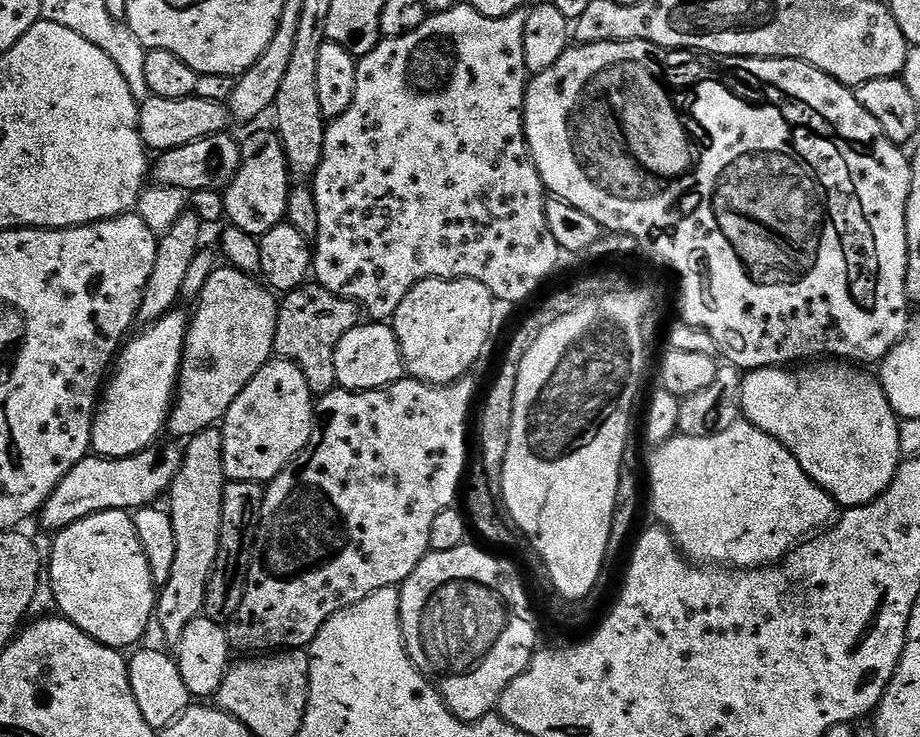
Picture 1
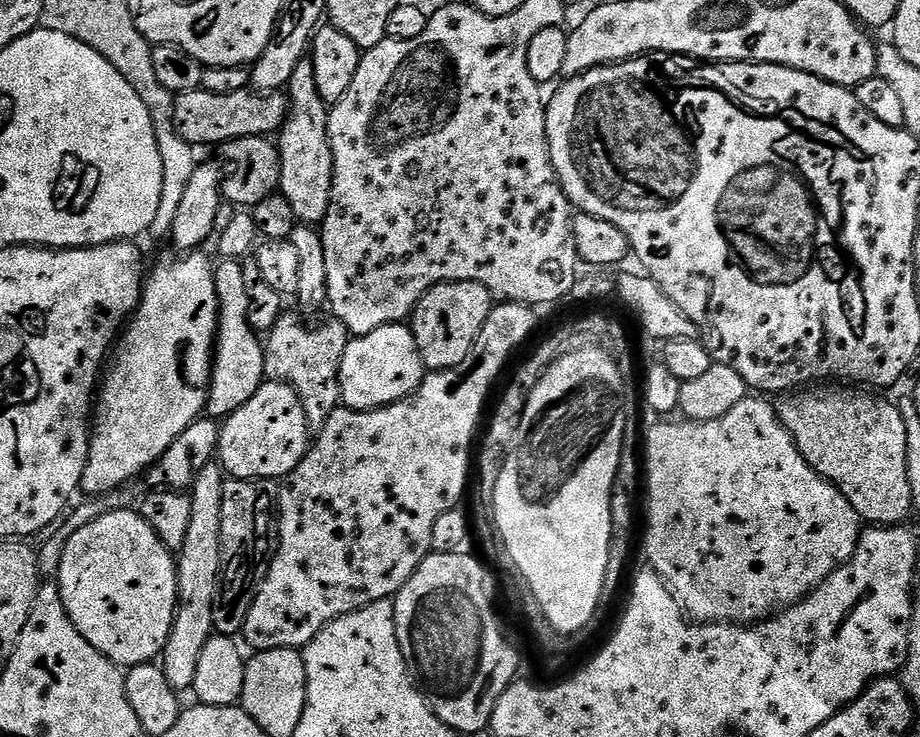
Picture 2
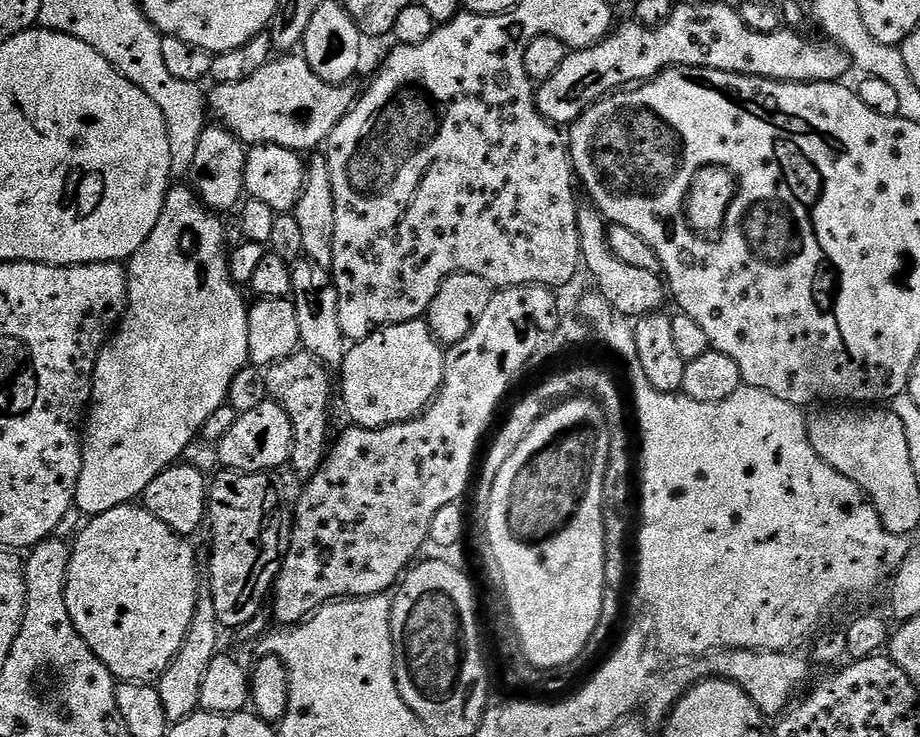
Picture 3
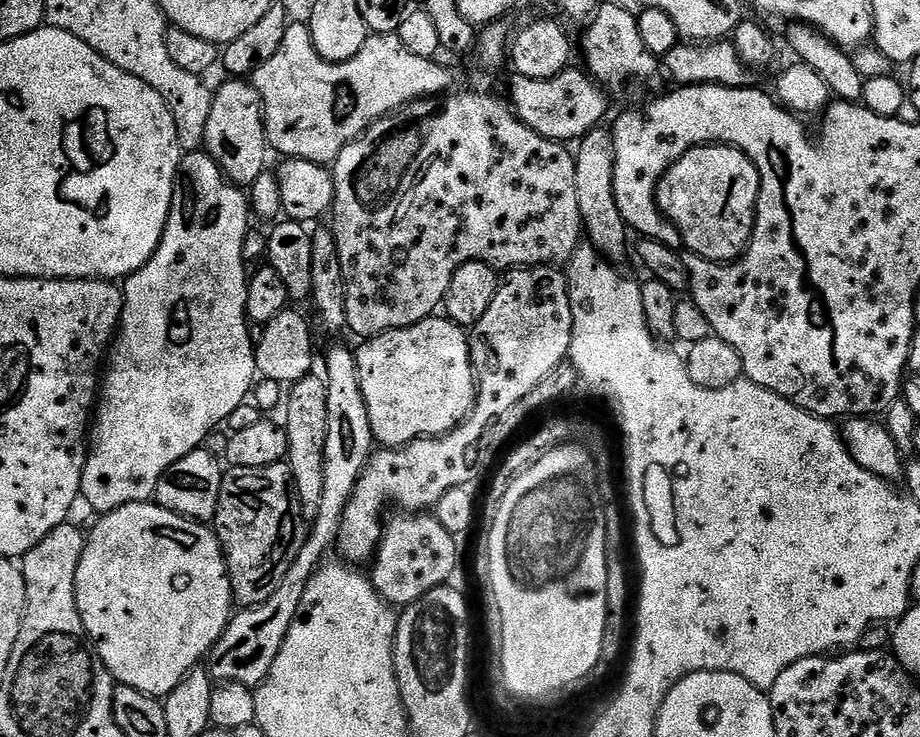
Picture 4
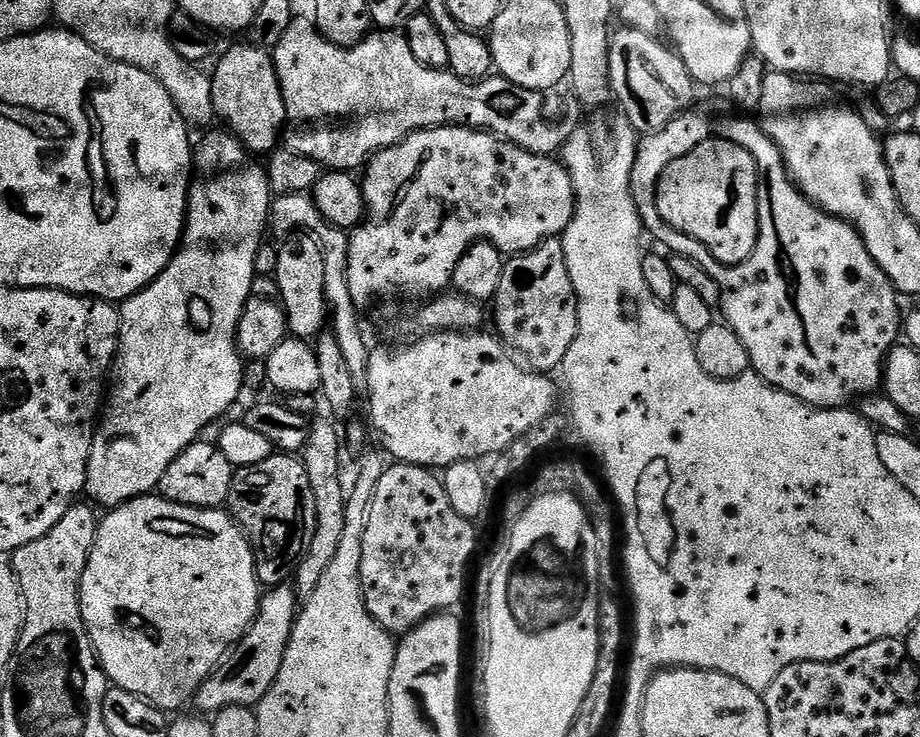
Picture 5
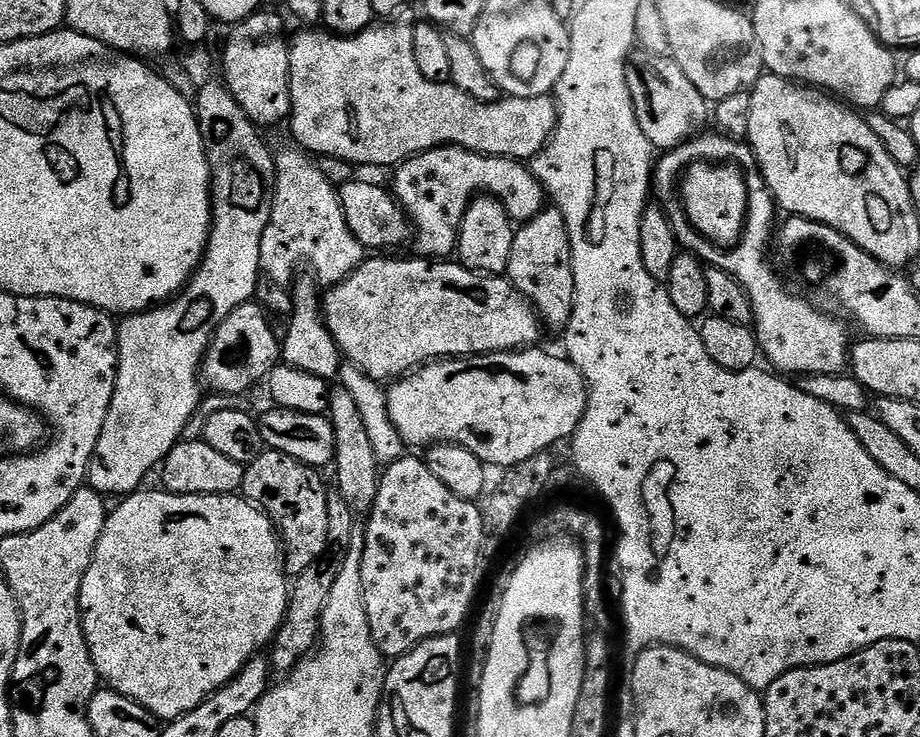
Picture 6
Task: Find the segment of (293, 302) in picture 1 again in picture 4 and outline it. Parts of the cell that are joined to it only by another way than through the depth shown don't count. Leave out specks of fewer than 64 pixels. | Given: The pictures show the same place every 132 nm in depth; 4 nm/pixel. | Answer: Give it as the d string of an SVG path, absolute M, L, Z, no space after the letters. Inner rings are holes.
M310 374L291 385L286 392L283 412L282 427L288 436L286 463L292 471L296 496L300 499L300 513L305 521L311 522L318 518L318 502L322 502L322 466L326 458L326 386L323 379Z

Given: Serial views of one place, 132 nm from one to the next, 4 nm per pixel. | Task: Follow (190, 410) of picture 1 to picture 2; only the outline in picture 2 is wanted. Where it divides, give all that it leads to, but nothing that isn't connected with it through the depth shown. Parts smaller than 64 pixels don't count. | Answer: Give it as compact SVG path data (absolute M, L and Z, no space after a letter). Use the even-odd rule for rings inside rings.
M224 258L215 265L214 271L216 273L216 293L220 303L220 322L216 329L212 384L208 388L206 412L212 418L226 418L234 410L246 406L246 402L250 402L250 398L254 398L254 394L259 390L261 384L265 383L264 354L266 348L261 337L248 321L248 299L246 298L246 278L244 277L243 263L236 258Z

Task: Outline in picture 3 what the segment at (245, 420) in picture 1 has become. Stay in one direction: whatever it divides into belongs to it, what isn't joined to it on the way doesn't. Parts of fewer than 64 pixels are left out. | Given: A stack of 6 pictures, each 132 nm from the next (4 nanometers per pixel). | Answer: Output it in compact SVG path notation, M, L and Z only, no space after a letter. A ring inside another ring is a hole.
M269 398L262 402L262 406L254 406L254 410L237 415L234 426L230 426L226 438L222 438L218 445L220 460L224 463L221 465L234 472L276 472L291 461L293 442L290 414Z

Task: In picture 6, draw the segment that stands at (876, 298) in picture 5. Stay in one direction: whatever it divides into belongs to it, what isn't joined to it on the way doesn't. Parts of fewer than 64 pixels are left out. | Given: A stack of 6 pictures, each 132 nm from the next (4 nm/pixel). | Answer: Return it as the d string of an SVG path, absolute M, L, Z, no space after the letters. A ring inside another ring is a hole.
M712 130L708 131L685 140L677 148L667 149L661 155L664 157L661 160L659 157L654 164L654 196L655 199L656 196L660 199L657 200L658 206L668 216L670 230L674 232L677 245L692 256L697 256L701 264L726 270L726 274L730 274L743 286L752 307L752 324L763 359L768 359L777 373L799 378L810 374L844 372L850 360L849 325L835 315L817 310L803 295L800 297L787 292L783 282L772 273L770 245L774 240L778 205L772 199L772 192L766 186L760 168L756 165L756 155L753 154L752 147L745 141L731 140L728 136L721 136ZM700 161L707 161L712 165L735 165L746 173L748 186L746 236L747 238L749 236L749 240L741 239L727 250L701 234L688 220L684 211L681 189L678 185L687 169Z

